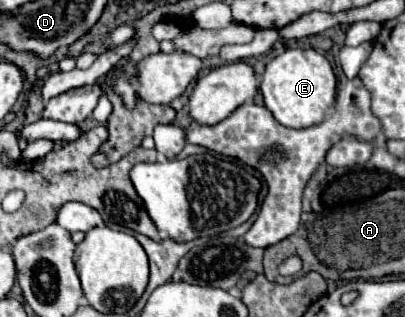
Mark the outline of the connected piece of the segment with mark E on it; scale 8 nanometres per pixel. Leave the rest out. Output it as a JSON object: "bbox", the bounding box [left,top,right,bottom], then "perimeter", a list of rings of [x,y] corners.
{"bbox":[261,49,337,127],"perimeter":[[[285,49],[281,55],[273,57],[263,73],[261,93],[265,97],[265,107],[273,117],[285,127],[311,127],[325,119],[327,109],[335,103],[337,79],[333,75],[331,63],[315,49]]]}

